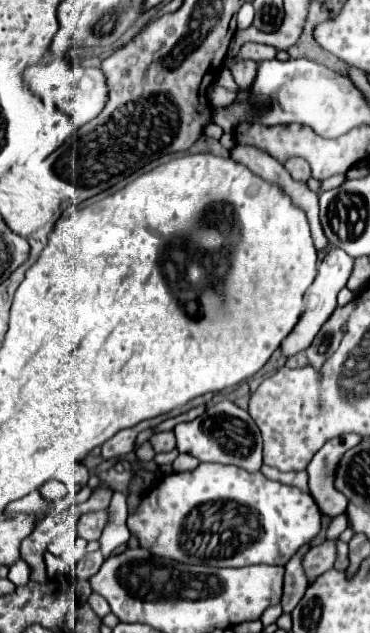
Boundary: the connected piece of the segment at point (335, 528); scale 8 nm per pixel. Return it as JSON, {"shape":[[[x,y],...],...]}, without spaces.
{"shape":[[[337,515],[333,517],[329,529],[327,529],[327,539],[339,539],[339,535],[347,529],[347,517],[345,515]]]}

